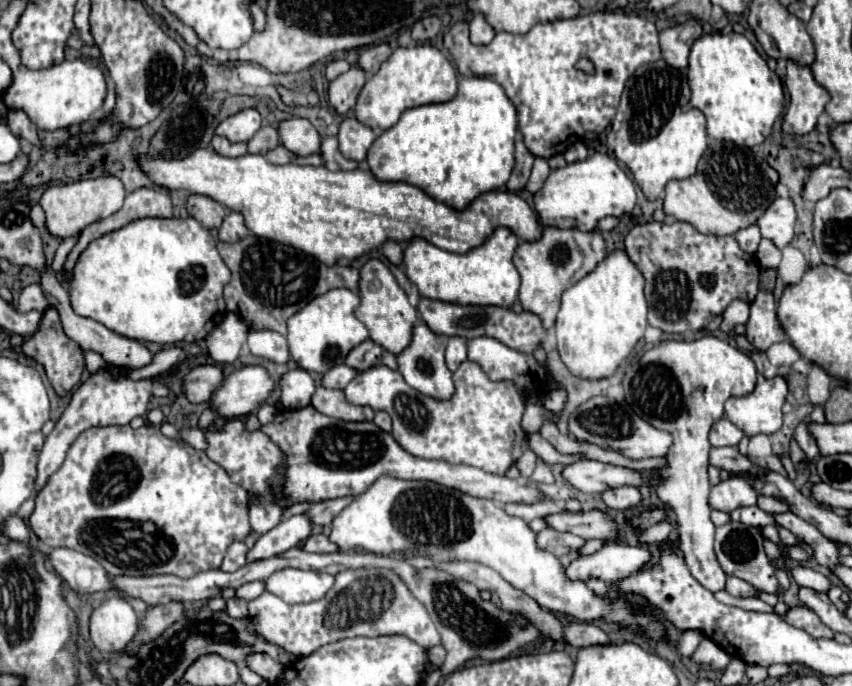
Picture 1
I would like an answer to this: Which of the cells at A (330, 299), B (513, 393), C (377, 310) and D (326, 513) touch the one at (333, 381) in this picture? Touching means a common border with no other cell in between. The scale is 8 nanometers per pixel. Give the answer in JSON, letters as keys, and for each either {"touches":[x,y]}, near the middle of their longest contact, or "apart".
{"A":{"touches":[331,368]},"B":{"touches":[351,380]},"C":"apart","D":"apart"}

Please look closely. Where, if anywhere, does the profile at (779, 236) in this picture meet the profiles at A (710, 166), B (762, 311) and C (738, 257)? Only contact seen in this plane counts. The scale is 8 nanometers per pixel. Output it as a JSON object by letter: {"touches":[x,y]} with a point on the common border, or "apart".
{"A":{"touches":[764,211]},"B":"apart","C":"apart"}

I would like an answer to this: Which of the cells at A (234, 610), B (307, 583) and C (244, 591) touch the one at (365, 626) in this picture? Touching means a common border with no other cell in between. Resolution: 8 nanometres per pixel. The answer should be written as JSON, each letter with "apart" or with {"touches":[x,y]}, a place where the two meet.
{"A":{"touches":[247,609]},"B":{"touches":[301,603]},"C":{"touches":[256,597]}}

